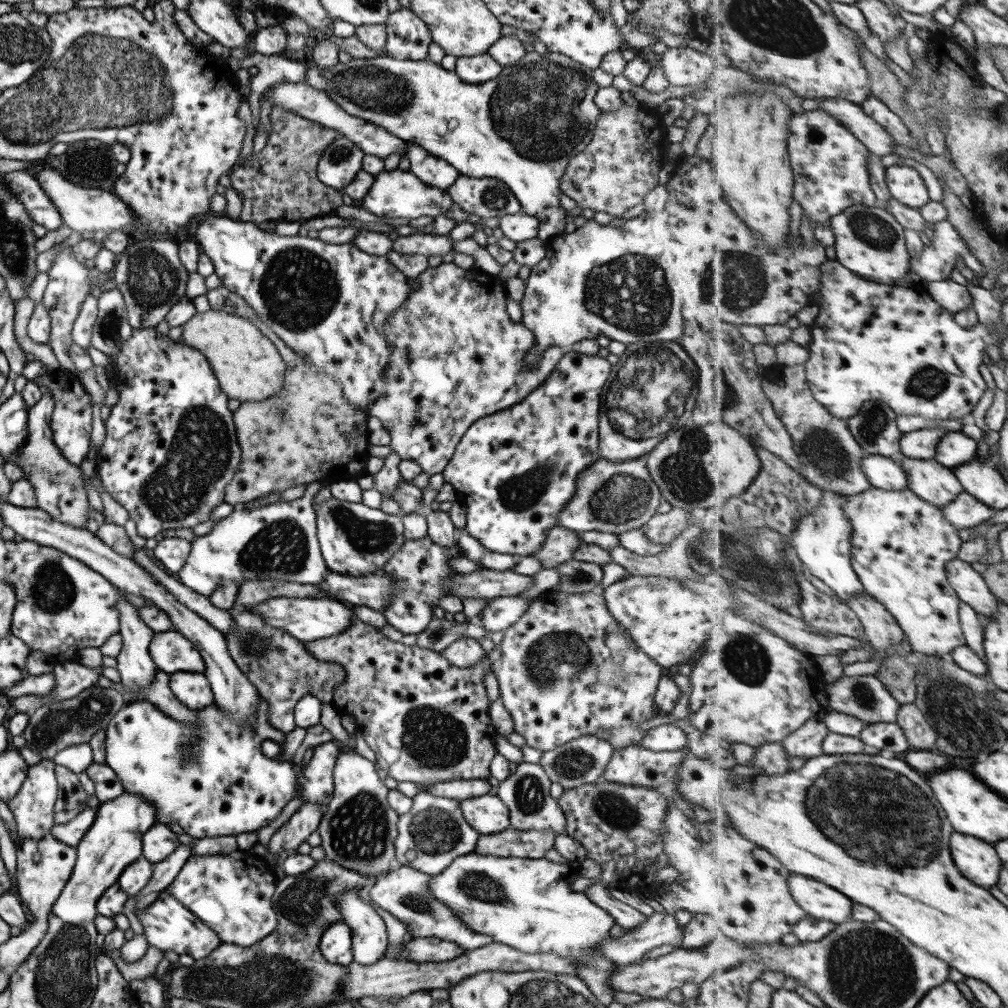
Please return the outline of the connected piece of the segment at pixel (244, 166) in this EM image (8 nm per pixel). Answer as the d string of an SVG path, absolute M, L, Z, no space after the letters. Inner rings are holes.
M279 106L271 107L268 117L271 133L267 143L227 173L231 187L242 201L239 216L234 220L253 224L267 220L301 222L316 216L333 215L337 206L342 204L342 193L319 182L316 168L323 149L340 133Z

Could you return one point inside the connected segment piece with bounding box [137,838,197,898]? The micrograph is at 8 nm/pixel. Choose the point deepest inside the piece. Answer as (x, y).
(164, 871)

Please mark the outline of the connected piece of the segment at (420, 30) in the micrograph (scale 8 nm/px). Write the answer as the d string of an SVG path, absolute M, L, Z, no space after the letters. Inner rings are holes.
M397 9L390 12L384 22L384 52L393 58L423 60L431 38L427 26L412 10Z

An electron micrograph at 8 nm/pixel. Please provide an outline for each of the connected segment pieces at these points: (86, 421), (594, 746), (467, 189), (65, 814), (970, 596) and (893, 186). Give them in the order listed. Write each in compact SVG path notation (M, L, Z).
M58 371L57 373L44 373L33 379L33 382L40 387L45 387L45 391L54 394L54 408L49 420L51 429L51 440L61 452L61 456L73 464L79 466L86 458L89 448L92 408L90 396L84 386L76 380L71 373Z
M585 735L557 746L554 750L542 752L537 764L545 772L549 783L559 784L563 791L567 791L598 781L612 752L611 746L601 741L599 736Z
M457 175L446 192L454 206L479 219L512 215L522 210L509 187L496 178Z
M54 765L54 774L56 800L52 807L52 820L54 824L62 824L86 808L88 795L79 783L78 774L59 765Z
M959 560L949 562L948 579L963 602L969 603L977 614L989 619L997 614L997 597L995 597L980 572L973 568L972 563Z
M895 164L888 167L886 176L893 199L916 209L924 208L931 202L927 184L921 178L919 170L911 166Z

